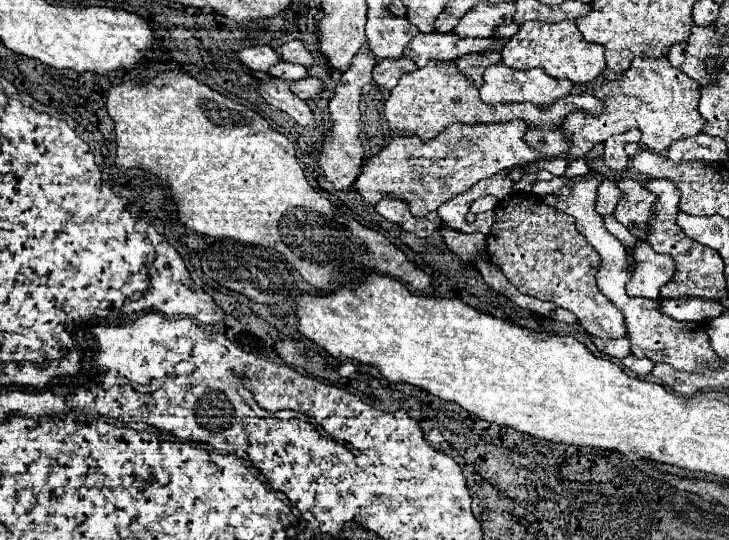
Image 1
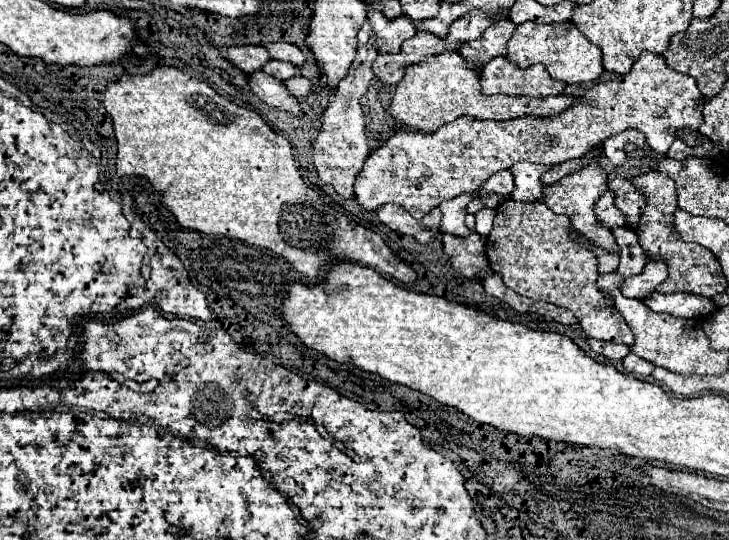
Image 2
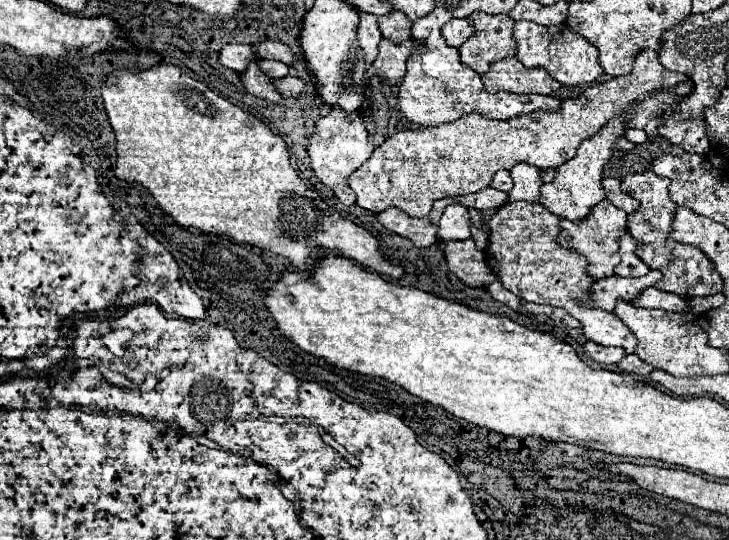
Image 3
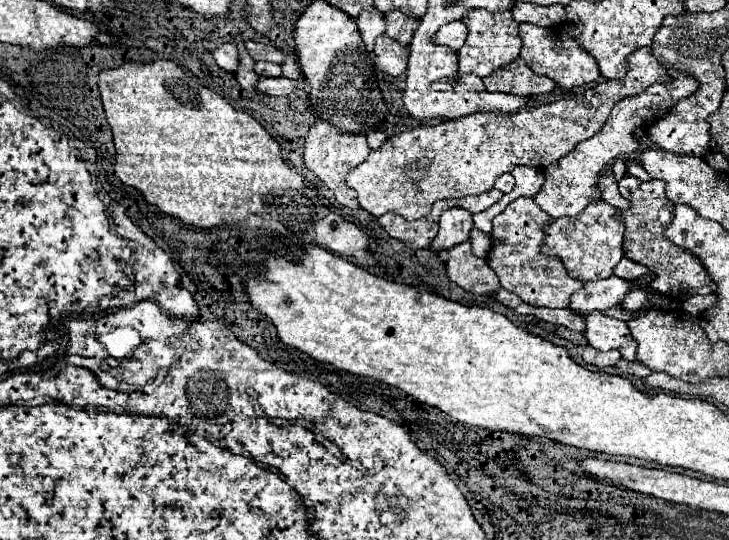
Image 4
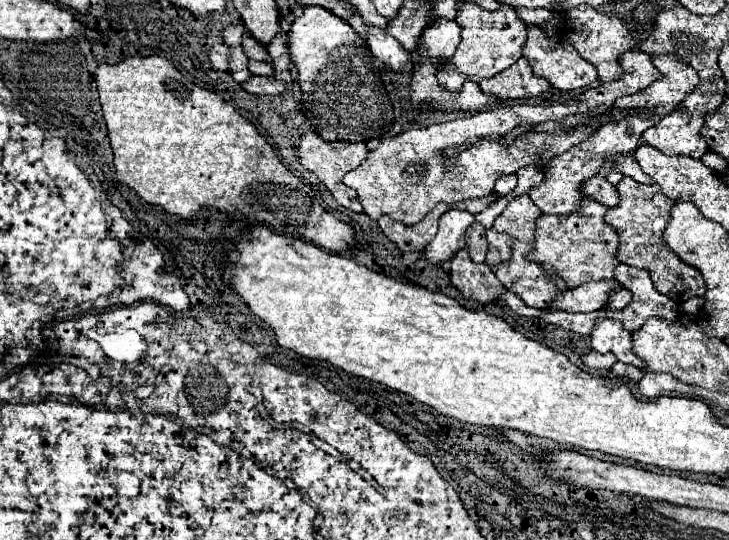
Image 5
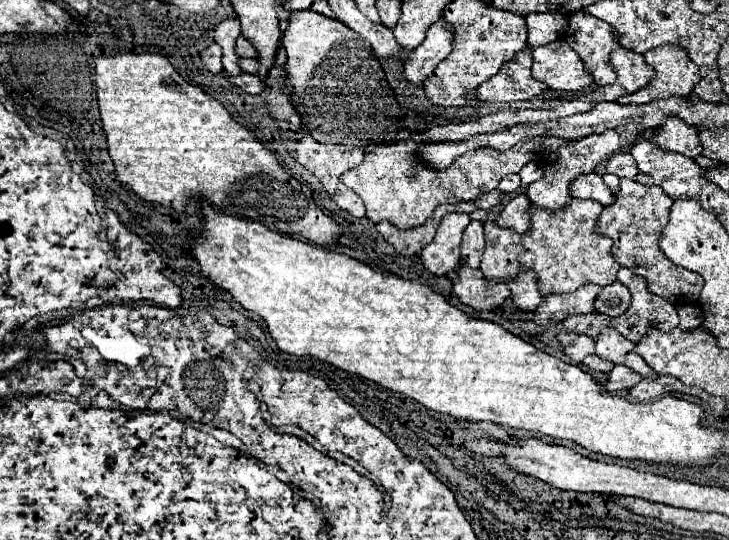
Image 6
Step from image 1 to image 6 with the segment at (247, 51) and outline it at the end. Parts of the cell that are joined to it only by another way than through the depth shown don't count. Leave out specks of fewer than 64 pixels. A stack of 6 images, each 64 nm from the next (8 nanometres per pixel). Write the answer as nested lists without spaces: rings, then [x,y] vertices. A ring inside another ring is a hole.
[[[210,44],[208,48],[204,48],[204,50],[200,52],[200,58],[202,58],[204,66],[206,66],[210,72],[214,72],[214,74],[224,72],[224,68],[222,68],[222,52],[220,52],[220,46],[218,46],[218,44]]]

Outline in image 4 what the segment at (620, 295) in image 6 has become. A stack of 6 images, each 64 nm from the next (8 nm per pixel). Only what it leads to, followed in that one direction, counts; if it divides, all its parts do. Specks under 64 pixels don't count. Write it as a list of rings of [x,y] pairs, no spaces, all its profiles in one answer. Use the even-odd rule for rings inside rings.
[[[636,288],[636,290],[632,290],[632,292],[628,292],[628,296],[624,296],[624,300],[620,302],[620,308],[624,308],[624,310],[640,310],[644,304],[648,302],[648,296],[646,296],[646,292],[642,290],[642,288]]]

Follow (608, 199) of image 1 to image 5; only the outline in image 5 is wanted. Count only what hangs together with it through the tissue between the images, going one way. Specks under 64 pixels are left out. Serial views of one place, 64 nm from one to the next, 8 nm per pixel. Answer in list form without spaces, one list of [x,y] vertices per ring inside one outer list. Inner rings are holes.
[[[584,198],[584,204],[574,214],[568,216],[550,216],[540,214],[536,226],[536,242],[528,254],[528,260],[538,262],[544,268],[544,274],[558,276],[572,290],[590,280],[610,280],[614,278],[614,268],[620,264],[616,258],[618,234],[604,222],[608,206]]]

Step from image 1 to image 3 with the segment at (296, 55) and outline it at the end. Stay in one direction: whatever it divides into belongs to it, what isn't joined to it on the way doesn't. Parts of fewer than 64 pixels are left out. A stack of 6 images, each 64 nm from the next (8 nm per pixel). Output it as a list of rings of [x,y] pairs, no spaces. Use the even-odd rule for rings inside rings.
[[[260,42],[260,44],[254,44],[252,48],[256,48],[256,56],[260,56],[262,60],[278,60],[288,66],[296,62],[296,56],[292,54],[292,50],[282,42]]]

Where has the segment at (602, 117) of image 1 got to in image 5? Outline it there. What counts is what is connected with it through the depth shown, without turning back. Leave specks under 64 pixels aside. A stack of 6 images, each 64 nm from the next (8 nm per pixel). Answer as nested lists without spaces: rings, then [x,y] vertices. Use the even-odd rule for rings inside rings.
[[[628,50],[620,56],[622,76],[616,82],[600,84],[598,88],[586,90],[584,94],[578,94],[576,98],[556,104],[550,108],[540,106],[526,106],[526,104],[504,104],[498,110],[468,114],[464,118],[456,118],[444,124],[420,128],[420,130],[408,130],[400,136],[380,140],[380,144],[368,152],[366,160],[348,172],[344,176],[344,184],[354,188],[358,192],[358,198],[364,206],[364,214],[368,214],[372,220],[378,220],[380,216],[388,214],[392,220],[398,220],[402,224],[416,224],[420,222],[438,202],[460,202],[466,198],[482,198],[488,196],[494,190],[494,182],[504,174],[516,174],[522,166],[546,166],[550,158],[566,152],[568,148],[580,144],[586,140],[594,130],[576,128],[568,134],[551,134],[548,132],[526,132],[520,138],[516,138],[512,144],[504,146],[500,142],[490,140],[490,134],[506,134],[514,130],[520,124],[540,124],[548,120],[560,120],[568,114],[588,112],[596,106],[612,106],[616,98],[634,94],[638,90],[648,88],[654,80],[660,78],[660,72],[652,64],[650,56],[640,50]],[[466,140],[478,140],[474,148],[468,148],[452,158],[442,158],[440,152],[462,144]]]

